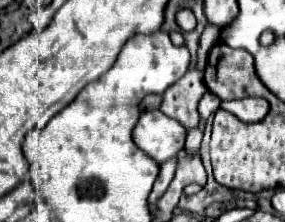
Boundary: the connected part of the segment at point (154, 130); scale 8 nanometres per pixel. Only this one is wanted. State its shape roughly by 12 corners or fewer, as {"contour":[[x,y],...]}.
{"contour":[[160,110],[140,114],[132,136],[162,164],[184,148],[186,130]]}

